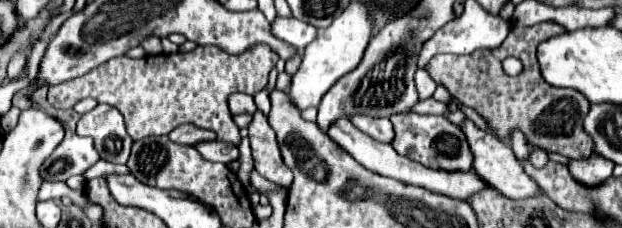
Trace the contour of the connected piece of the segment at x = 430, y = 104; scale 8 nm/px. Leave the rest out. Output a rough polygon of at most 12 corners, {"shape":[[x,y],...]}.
{"shape":[[434,97],[418,101],[412,111],[446,115],[448,105]]}

